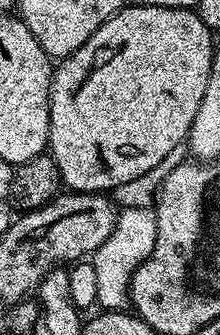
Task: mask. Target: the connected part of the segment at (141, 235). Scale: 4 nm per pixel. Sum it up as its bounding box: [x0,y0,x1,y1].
[90,208,157,310]

